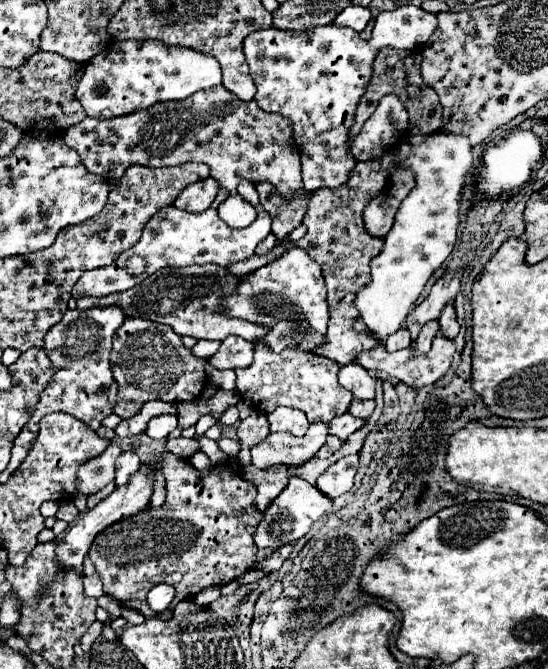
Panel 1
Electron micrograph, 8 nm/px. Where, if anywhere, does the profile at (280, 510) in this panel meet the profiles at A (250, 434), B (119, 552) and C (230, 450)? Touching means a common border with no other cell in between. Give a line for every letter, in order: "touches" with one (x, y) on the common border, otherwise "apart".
A: apart
B: touches (254, 533)
C: apart

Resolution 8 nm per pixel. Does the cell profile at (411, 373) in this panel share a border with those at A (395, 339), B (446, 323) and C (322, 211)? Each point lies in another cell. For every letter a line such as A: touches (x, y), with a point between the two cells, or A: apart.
A: touches (394, 351)
B: touches (445, 336)
C: touches (366, 350)

